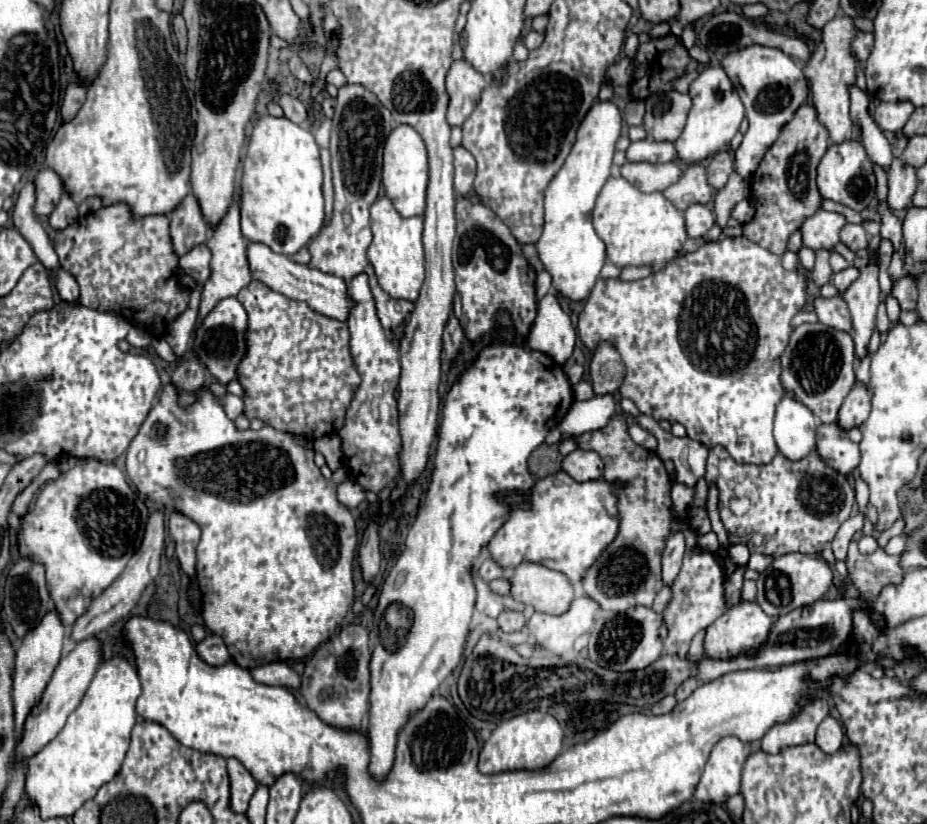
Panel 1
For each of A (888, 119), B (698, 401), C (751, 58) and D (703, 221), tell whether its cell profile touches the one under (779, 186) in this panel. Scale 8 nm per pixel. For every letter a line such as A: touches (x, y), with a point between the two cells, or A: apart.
A: apart
B: touches (761, 246)
C: touches (777, 137)
D: apart

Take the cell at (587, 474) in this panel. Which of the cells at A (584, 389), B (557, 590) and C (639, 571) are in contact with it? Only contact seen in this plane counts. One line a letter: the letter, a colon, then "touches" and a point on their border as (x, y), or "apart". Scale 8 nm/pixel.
A: apart
B: apart
C: touches (597, 454)

